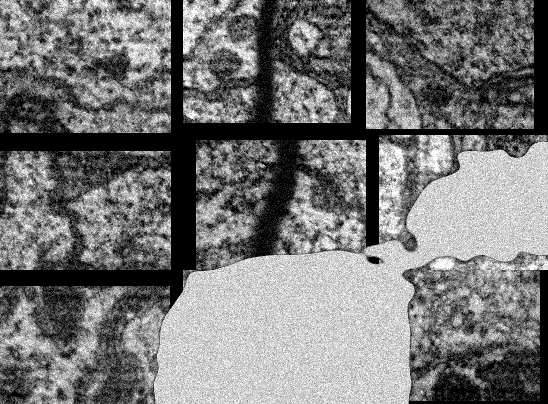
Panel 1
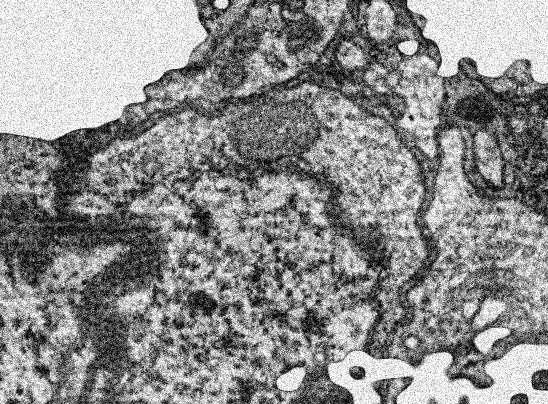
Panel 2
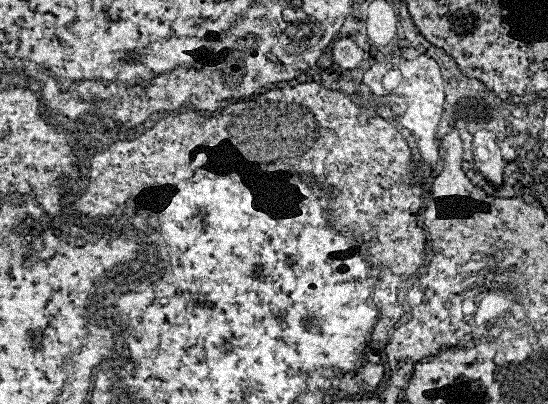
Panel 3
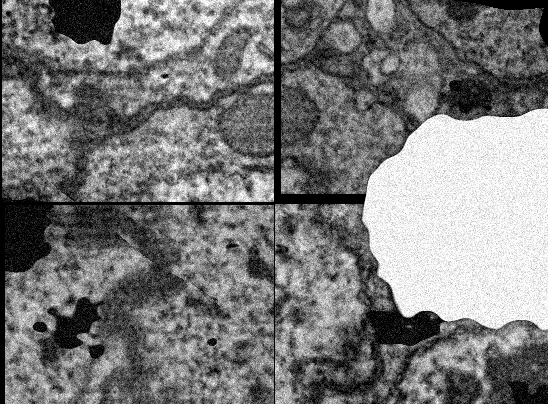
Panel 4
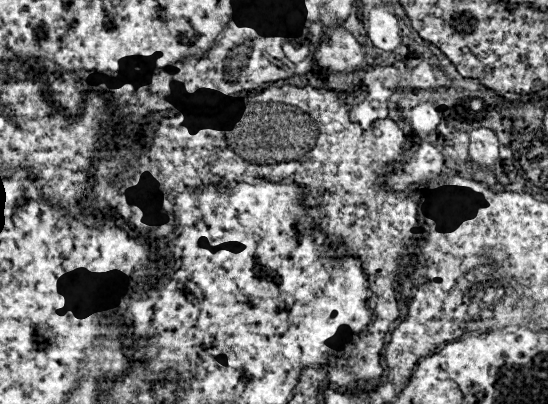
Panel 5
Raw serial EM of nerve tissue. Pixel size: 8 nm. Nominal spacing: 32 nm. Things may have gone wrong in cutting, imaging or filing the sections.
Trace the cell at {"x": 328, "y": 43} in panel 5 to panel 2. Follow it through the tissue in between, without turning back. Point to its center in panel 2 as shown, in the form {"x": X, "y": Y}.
{"x": 351, "y": 57}

